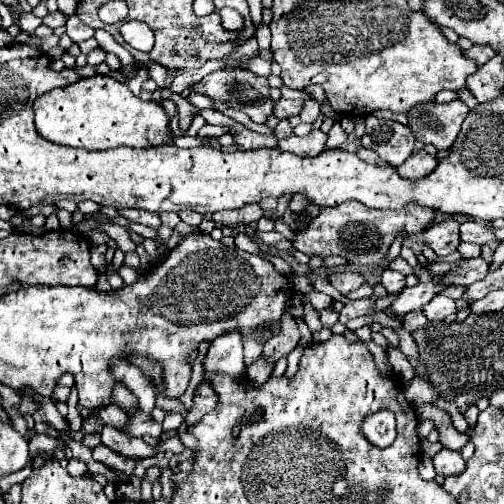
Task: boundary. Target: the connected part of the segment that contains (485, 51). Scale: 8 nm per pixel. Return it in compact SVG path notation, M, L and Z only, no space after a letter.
M473 44L465 54L469 58L473 58L481 66L481 64L487 64L495 56L495 50L491 46L487 46L487 44Z

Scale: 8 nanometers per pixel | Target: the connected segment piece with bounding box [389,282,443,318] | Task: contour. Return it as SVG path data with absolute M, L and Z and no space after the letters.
M419 282L419 284L413 286L413 288L403 288L401 294L393 300L393 304L391 304L389 308L391 308L391 312L393 312L395 316L403 318L405 314L417 312L417 310L421 310L425 304L429 304L431 298L433 298L439 290L443 290L443 286L437 286L437 284L431 284L431 282L427 282L427 284Z

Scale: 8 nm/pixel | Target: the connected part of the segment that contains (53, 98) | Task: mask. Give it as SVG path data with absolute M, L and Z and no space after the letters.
M97 74L93 78L79 78L71 86L45 92L35 100L33 108L37 132L45 140L63 146L109 150L117 146L153 148L173 142L169 114L159 102L143 102L127 88L125 82L103 74Z

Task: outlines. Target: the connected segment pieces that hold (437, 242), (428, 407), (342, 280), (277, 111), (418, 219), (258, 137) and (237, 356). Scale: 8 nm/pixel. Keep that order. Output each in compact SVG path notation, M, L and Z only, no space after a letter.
M447 218L443 222L437 222L437 224L431 224L423 234L421 234L421 240L425 244L429 244L437 256L449 256L457 250L457 246L461 244L461 238L459 238L459 228L461 224L453 218Z
M425 404L425 406L417 408L417 414L421 414L421 418L433 418L435 420L435 426L439 426L439 442L445 448L461 450L469 442L469 434L457 432L445 410L435 408L433 404Z
M337 270L337 272L331 272L329 274L329 282L335 290L339 290L339 294L347 296L351 290L357 290L359 286L365 284L365 278L363 274L355 272L355 270Z
M279 98L273 104L273 114L277 118L289 118L293 114L299 114L301 106L303 106L303 100L285 100L285 98Z
M357 200L343 202L335 208L321 208L319 216L311 218L307 222L307 228L295 234L293 248L307 254L307 256L331 256L331 254L341 254L347 258L351 264L359 266L369 266L369 264L379 264L385 254L389 252L389 246L395 236L405 234L417 234L425 230L433 222L435 212L425 206L417 206L417 202L409 202L407 206L399 210L389 210L389 208L369 208L363 206Z
M235 122L231 128L229 128L229 134L235 138L237 146L243 148L243 150L257 150L257 148L275 148L277 146L277 140L269 134L259 134L259 132L253 132L249 128L245 128L243 124Z
M237 332L223 334L215 338L203 358L203 382L211 378L211 374L227 374L235 380L245 378L245 362L243 362L243 342Z

